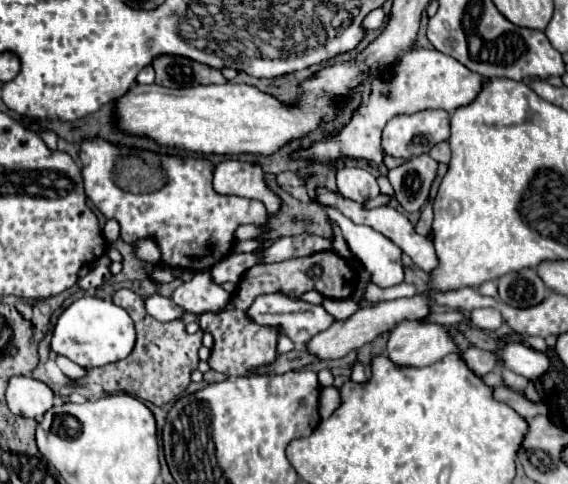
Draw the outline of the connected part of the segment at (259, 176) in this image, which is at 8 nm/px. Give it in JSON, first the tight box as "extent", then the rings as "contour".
{"extent":[213,161,281,215],"contour":[[[221,161],[215,167],[213,189],[221,195],[257,199],[267,207],[269,215],[275,215],[281,209],[281,199],[267,187],[261,165],[251,161]]]}

